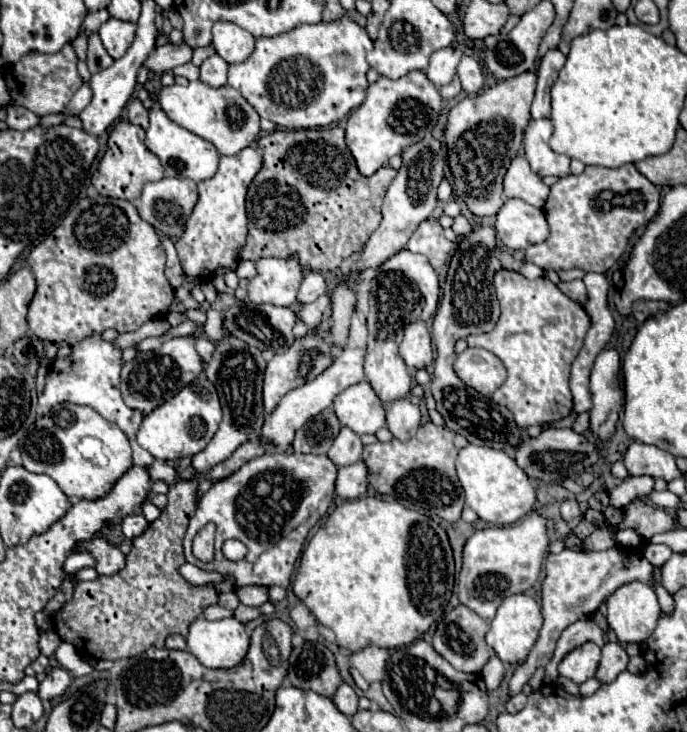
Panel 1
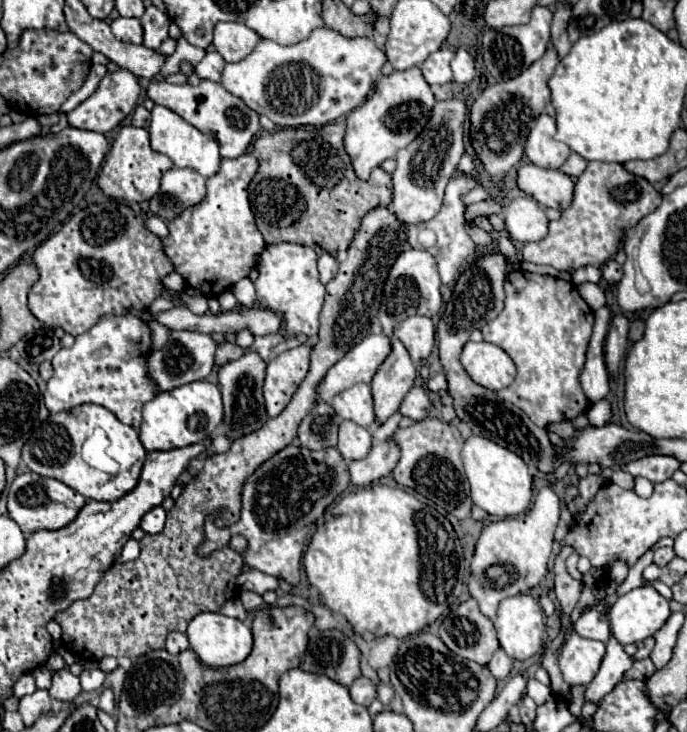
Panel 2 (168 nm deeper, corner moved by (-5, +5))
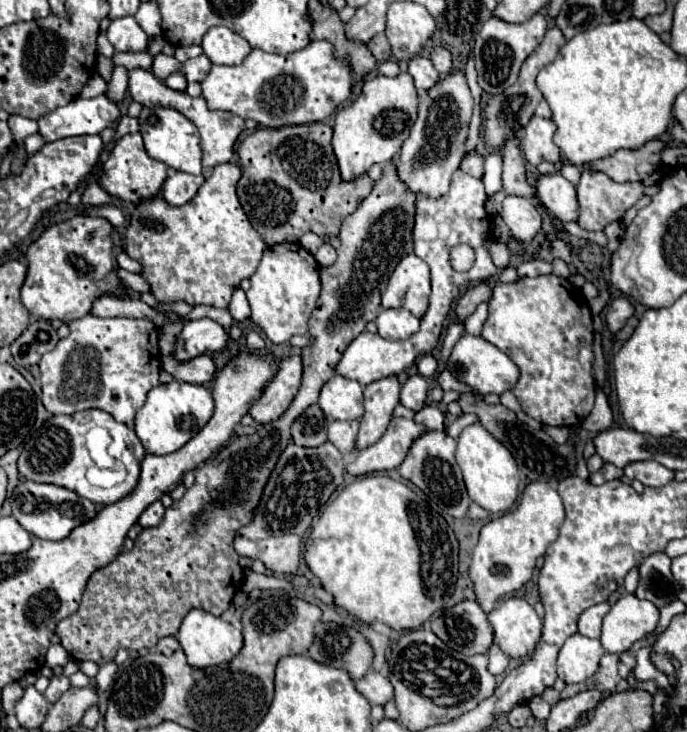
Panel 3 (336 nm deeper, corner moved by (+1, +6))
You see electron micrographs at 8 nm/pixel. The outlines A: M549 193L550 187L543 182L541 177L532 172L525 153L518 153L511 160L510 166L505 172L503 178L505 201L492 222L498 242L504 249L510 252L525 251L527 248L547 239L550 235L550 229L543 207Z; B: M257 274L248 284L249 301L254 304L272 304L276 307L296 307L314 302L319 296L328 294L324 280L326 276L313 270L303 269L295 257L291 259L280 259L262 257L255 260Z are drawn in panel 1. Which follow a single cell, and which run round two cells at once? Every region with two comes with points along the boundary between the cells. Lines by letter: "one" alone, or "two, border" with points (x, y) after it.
A: two, border (505, 199), (523, 199), (542, 209)
B: two, border (304, 270), (296, 294), (298, 305)

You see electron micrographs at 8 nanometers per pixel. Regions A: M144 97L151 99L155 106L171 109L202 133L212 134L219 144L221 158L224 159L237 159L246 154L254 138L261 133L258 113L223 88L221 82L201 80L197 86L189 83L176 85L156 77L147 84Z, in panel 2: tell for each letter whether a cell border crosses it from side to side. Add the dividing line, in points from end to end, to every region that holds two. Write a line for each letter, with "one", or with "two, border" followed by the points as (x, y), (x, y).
A: one

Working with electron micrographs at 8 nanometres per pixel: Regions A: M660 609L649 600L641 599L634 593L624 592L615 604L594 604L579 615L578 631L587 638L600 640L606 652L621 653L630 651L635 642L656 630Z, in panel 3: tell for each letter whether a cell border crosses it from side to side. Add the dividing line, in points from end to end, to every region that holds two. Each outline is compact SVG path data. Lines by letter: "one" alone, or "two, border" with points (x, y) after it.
A: two, border (610, 606), (601, 620), (601, 630), (598, 638)

